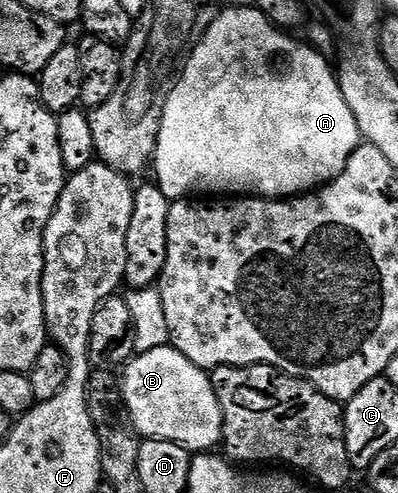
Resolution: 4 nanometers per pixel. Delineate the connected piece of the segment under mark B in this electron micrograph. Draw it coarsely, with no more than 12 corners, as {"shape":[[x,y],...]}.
{"shape":[[170,344],[122,367],[140,439],[222,443],[208,371]]}

